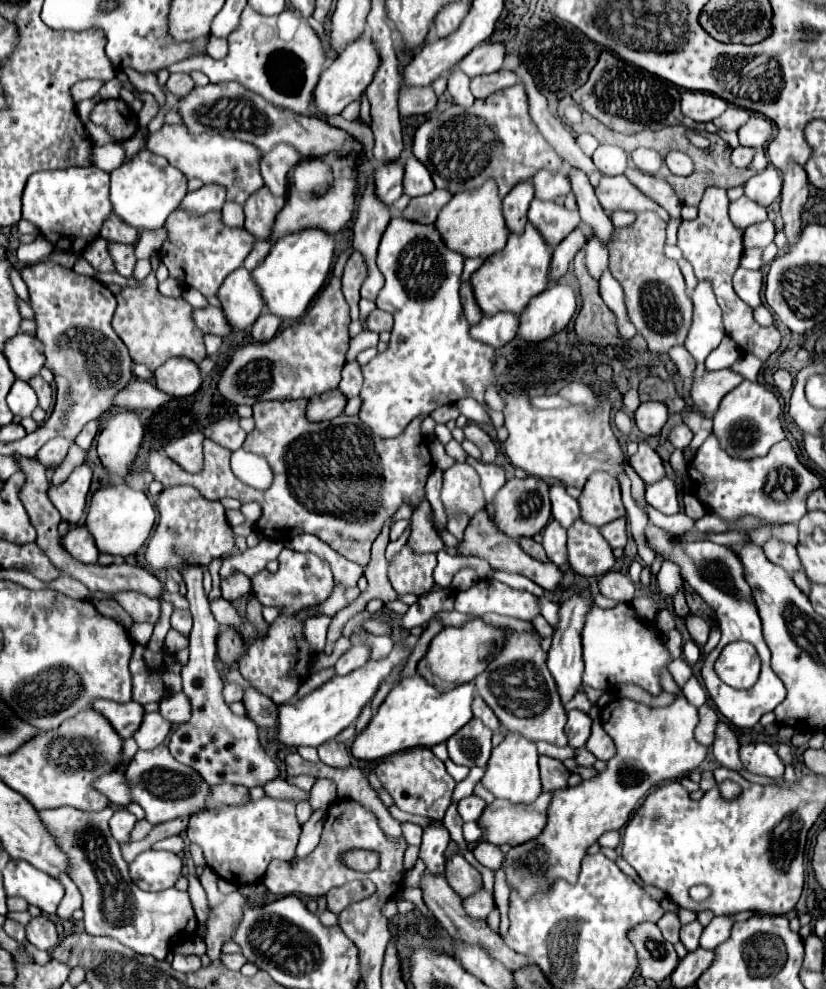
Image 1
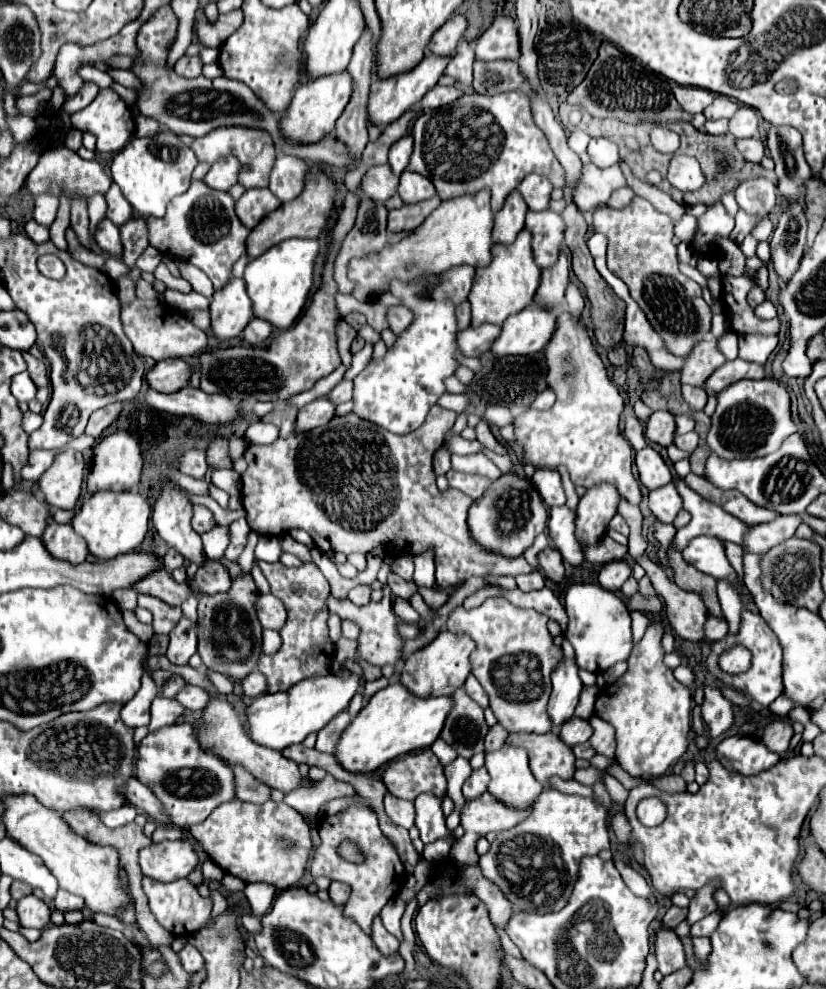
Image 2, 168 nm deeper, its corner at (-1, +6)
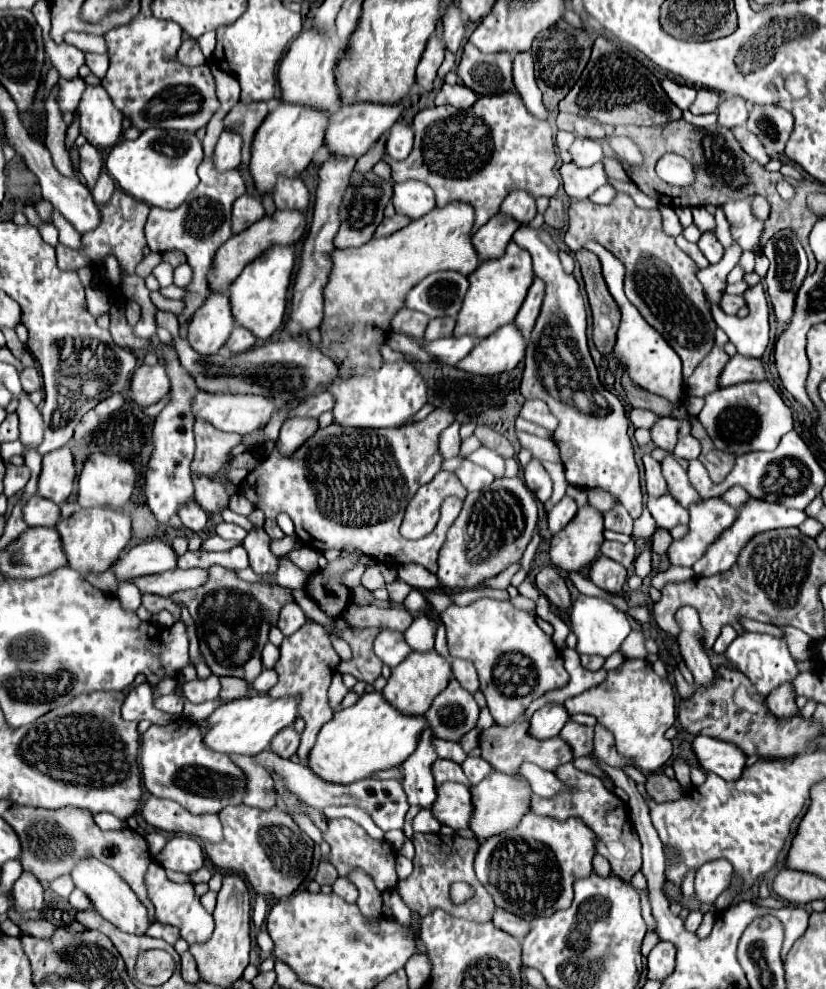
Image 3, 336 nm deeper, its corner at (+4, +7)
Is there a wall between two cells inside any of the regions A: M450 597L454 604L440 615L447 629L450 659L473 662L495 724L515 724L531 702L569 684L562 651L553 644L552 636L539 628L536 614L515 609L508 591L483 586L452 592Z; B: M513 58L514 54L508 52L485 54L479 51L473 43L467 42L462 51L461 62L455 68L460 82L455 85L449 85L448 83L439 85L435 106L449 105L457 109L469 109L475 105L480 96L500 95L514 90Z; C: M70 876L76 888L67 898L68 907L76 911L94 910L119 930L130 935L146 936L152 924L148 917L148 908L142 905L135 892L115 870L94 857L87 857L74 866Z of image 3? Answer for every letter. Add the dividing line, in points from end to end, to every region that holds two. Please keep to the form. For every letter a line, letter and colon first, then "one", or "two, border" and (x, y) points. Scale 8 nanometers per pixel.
A: two, border (509, 600), (485, 596), (469, 604), (453, 604)
B: two, border (459, 83), (468, 86), (480, 95)
C: two, border (76, 888), (78, 887), (85, 893), (94, 909)

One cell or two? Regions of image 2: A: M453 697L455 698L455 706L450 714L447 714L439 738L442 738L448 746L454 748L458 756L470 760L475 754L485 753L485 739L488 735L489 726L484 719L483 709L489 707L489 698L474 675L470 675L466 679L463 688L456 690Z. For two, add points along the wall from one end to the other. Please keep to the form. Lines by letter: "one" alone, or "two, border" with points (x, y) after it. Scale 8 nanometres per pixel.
A: two, border (463, 687), (463, 690), (483, 708)

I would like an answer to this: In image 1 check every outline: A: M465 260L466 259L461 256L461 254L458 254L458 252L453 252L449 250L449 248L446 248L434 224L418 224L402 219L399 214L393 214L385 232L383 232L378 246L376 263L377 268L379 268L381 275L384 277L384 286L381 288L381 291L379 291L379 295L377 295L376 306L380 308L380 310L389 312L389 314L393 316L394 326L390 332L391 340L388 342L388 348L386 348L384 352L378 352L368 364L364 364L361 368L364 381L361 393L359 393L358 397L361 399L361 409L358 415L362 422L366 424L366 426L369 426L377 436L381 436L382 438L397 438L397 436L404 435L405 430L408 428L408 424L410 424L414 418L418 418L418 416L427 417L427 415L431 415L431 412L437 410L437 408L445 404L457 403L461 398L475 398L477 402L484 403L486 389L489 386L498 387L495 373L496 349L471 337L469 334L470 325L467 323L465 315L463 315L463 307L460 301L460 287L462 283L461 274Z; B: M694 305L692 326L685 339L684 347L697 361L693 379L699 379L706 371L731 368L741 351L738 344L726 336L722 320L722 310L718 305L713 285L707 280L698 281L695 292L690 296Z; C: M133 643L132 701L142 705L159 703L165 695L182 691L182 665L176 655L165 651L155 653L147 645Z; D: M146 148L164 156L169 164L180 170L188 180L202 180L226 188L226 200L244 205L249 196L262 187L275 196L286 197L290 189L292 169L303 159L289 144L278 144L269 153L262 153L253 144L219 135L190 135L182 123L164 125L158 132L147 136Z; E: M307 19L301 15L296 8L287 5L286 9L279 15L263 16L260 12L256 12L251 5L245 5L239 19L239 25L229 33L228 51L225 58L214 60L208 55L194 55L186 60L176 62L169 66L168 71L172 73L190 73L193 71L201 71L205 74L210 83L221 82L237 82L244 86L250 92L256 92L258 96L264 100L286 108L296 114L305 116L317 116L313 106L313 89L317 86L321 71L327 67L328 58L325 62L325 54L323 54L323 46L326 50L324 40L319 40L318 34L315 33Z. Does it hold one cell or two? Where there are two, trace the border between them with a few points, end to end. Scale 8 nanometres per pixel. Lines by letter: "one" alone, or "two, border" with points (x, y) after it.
A: one
B: two, border (725, 335), (704, 358), (703, 363), (706, 370)
C: one
D: two, border (263, 153), (259, 160), (259, 172), (264, 186)
E: one

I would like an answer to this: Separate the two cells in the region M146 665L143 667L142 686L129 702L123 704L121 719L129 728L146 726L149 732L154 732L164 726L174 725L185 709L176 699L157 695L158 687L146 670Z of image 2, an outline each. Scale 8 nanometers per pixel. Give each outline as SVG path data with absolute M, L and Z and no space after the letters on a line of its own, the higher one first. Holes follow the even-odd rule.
M144 664L143 667L142 686L129 702L123 704L121 709L122 722L132 729L148 727L151 719L152 701L157 696L158 687L150 672L146 670L146 665Z
M157 695L151 705L151 719L148 731L154 732L164 726L174 725L176 718L184 714L185 709L173 698L163 698Z

